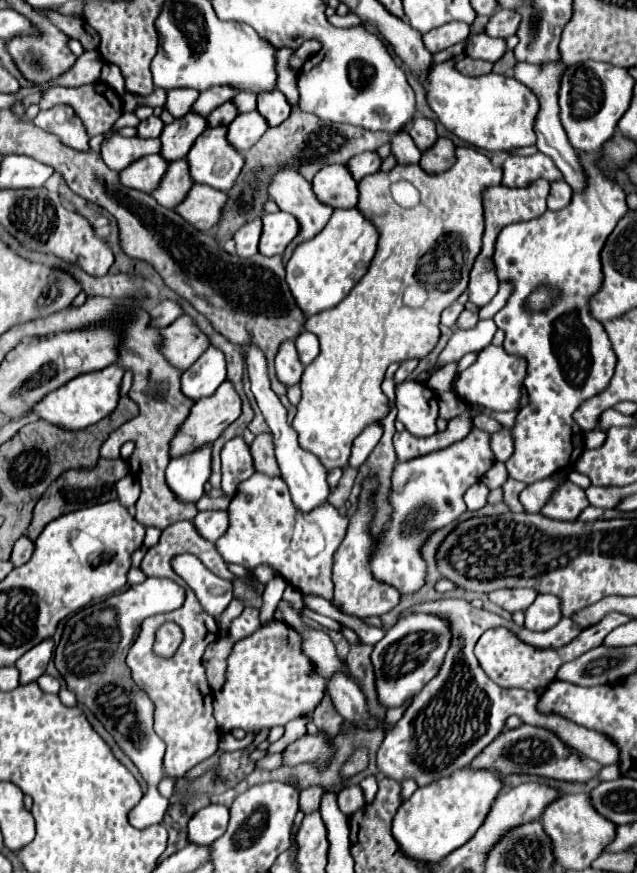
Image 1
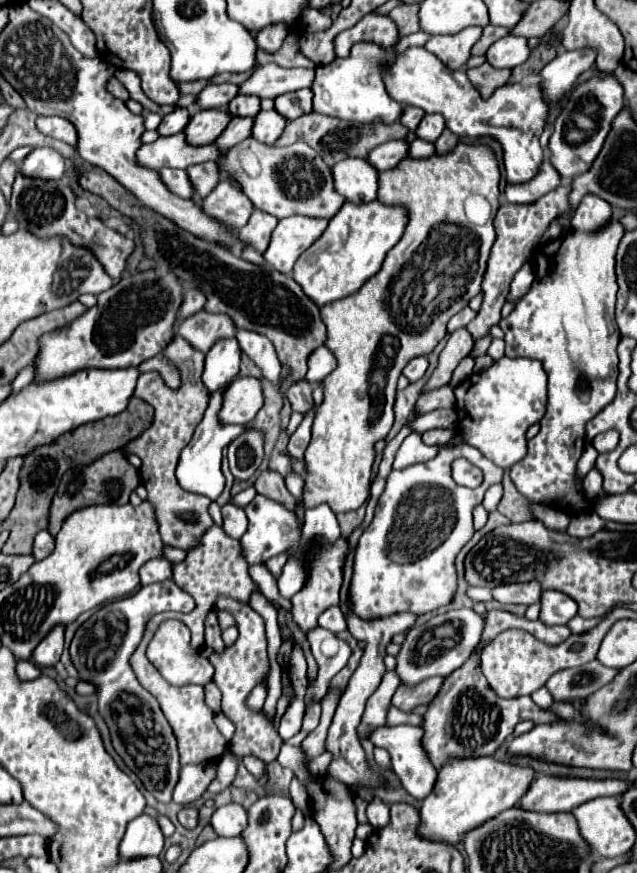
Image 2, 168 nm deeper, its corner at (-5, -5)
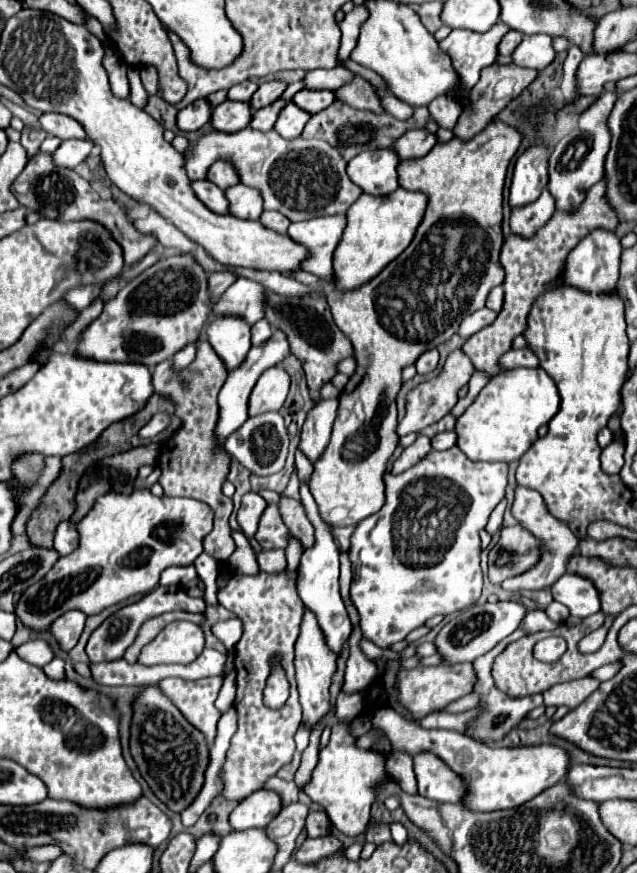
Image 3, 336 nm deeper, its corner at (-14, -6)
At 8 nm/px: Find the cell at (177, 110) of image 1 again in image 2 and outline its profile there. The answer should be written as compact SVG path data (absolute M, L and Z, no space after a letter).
M209 84L205 86L199 94L197 94L197 108L201 110L207 110L207 108L213 108L213 110L227 110L227 104L237 96L237 84Z

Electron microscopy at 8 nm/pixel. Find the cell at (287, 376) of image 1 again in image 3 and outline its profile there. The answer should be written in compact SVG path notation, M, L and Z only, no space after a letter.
M322 399L308 413L298 449L310 459L310 463L316 463L328 447L330 429L336 419L336 409L338 409L338 399L326 399L326 401Z

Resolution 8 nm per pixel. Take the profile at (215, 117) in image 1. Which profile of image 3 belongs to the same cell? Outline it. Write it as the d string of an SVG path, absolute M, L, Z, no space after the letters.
M268 81L268 83L262 83L258 87L258 91L254 93L254 97L250 99L250 105L254 109L260 109L260 107L266 107L270 103L274 103L286 89L288 85L284 81Z

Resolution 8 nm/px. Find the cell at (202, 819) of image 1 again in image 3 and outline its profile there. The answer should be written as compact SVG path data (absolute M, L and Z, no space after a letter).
M260 789L246 797L230 815L230 825L234 831L244 831L252 827L266 827L274 815L282 809L282 797L276 791Z

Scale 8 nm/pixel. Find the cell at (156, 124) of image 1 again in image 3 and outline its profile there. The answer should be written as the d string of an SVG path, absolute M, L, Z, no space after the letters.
M198 99L186 109L178 111L178 127L182 131L198 131L212 117L212 105L208 99Z

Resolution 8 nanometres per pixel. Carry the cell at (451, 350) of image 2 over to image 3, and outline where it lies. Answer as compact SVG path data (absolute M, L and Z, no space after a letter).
M462 349L452 351L448 355L448 359L446 359L440 375L436 375L434 379L422 381L412 391L408 391L408 395L406 395L406 415L404 415L402 421L398 421L396 435L404 437L404 435L408 435L412 431L420 433L424 427L428 427L428 425L440 421L444 415L448 415L452 411L452 407L456 405L456 401L458 401L460 387L464 387L470 381L472 373L474 373L474 367L472 367L470 359L462 353Z

